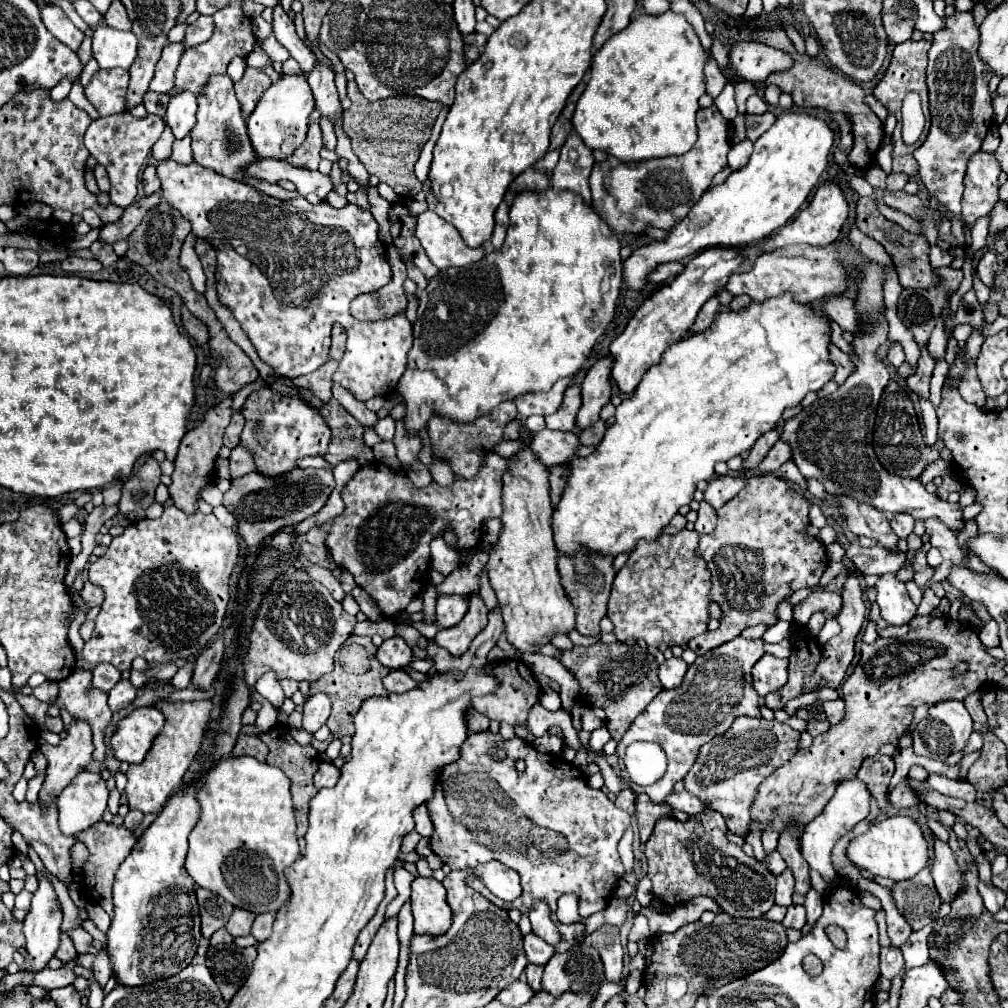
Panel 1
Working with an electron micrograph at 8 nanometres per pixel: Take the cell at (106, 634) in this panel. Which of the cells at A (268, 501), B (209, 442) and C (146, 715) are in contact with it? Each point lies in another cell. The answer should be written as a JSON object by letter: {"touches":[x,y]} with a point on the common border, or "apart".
{"A":{"touches":[237,535]},"B":{"touches":[182,509]},"C":"apart"}

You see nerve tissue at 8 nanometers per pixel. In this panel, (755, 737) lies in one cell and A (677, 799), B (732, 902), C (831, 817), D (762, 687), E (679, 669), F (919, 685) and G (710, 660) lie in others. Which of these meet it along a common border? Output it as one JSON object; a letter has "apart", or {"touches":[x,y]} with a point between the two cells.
{"A":{"touches":[698,798]},"B":{"touches":[721,815]},"C":"apart","D":"apart","E":"apart","F":{"touches":[767,778]},"G":{"touches":[719,735]}}

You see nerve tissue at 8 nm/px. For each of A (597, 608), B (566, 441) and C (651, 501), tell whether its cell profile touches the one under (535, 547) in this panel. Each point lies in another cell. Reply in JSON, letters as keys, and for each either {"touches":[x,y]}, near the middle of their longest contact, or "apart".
{"A":{"touches":[566,593]},"B":{"touches":[537,458]},"C":{"touches":[552,532]}}

